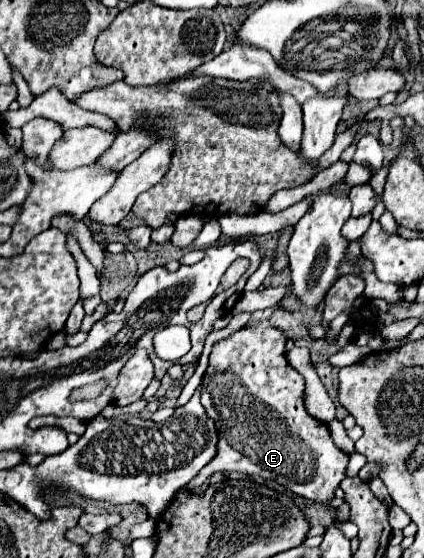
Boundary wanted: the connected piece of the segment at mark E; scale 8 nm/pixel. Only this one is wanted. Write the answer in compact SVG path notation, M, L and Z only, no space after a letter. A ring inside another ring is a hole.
M269 320L243 326L241 330L213 344L209 366L201 382L201 404L207 408L207 414L219 428L219 452L215 460L211 460L211 464L207 464L199 472L199 476L195 476L191 484L187 484L187 492L197 490L215 472L245 472L263 480L275 480L309 500L329 504L335 498L335 488L347 476L345 468L349 456L333 444L327 424L307 414L303 406L305 382L303 376L285 360L285 344L285 334L271 326Z

